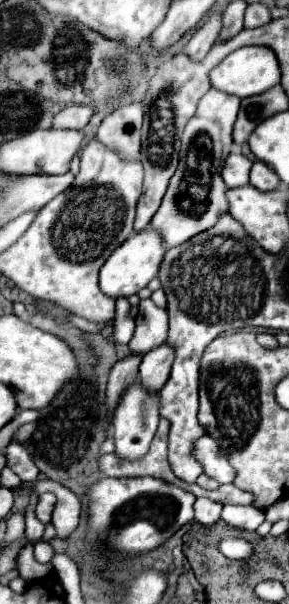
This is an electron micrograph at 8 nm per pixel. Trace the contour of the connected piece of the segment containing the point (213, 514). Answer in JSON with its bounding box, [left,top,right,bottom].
[195,498,223,526]

